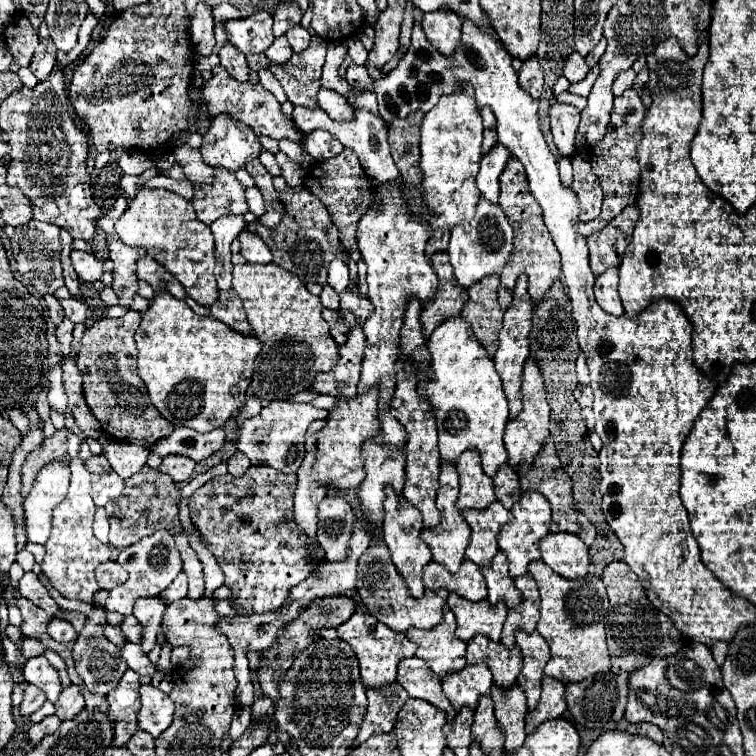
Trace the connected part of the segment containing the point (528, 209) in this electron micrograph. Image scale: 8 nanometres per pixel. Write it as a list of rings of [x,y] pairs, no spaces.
[[[509,158],[505,170],[499,176],[499,184],[501,184],[499,206],[507,214],[509,224],[513,228],[513,232],[515,232],[511,262],[507,262],[507,266],[501,270],[499,302],[501,302],[503,308],[509,308],[511,296],[513,296],[513,288],[515,288],[515,278],[519,274],[527,274],[529,276],[529,294],[531,294],[533,302],[537,304],[537,302],[541,302],[541,298],[545,296],[545,292],[549,290],[553,280],[559,278],[559,274],[561,274],[561,260],[557,256],[557,248],[555,248],[555,244],[553,244],[553,240],[549,236],[549,230],[545,228],[541,206],[537,204],[537,200],[529,192],[529,182],[527,182],[525,170],[519,164],[519,160]]]

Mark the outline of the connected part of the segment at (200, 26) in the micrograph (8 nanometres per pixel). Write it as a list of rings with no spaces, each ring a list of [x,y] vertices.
[[[199,2],[193,10],[191,16],[191,28],[189,28],[191,36],[193,36],[193,44],[197,54],[201,56],[209,56],[213,52],[215,46],[215,32],[213,32],[213,10],[209,4]]]

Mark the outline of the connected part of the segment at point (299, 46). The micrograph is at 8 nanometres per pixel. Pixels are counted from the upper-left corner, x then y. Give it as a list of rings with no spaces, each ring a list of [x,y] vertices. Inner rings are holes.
[[[303,26],[291,28],[285,36],[287,36],[287,40],[289,40],[289,44],[291,44],[293,52],[303,52],[303,50],[309,46],[309,40],[311,40],[309,32],[307,32]]]

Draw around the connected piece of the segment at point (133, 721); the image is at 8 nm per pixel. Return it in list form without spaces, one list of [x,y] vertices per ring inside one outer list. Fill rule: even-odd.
[[[127,670],[119,680],[117,688],[107,694],[109,700],[109,718],[113,722],[113,744],[125,746],[127,740],[137,730],[137,712],[139,712],[139,674]]]

